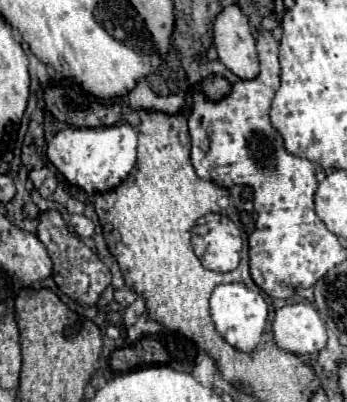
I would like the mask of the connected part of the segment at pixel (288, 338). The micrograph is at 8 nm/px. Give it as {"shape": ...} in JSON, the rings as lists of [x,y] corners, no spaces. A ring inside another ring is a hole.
{"shape":[[[308,303],[276,309],[272,333],[276,345],[294,355],[316,355],[326,347],[326,325]]]}

